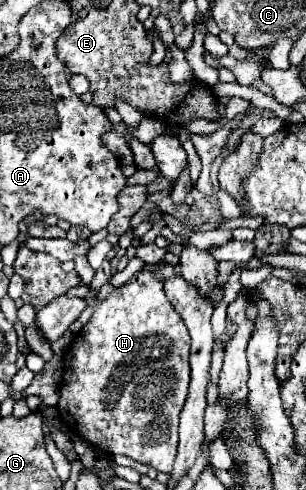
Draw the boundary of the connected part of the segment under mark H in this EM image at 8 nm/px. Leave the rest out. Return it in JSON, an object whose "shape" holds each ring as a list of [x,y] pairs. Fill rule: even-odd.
{"shape":[[[137,272],[95,308],[63,356],[63,380],[57,404],[61,422],[105,454],[123,454],[169,474],[177,456],[179,414],[189,386],[189,350],[187,326],[183,326],[183,320],[167,300],[161,278]]]}

